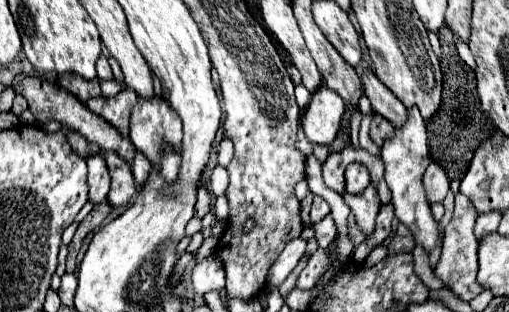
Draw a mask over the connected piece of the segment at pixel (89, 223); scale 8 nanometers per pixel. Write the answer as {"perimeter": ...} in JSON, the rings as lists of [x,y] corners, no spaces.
{"perimeter":[[[104,201],[104,203],[98,203],[98,205],[94,205],[94,209],[86,215],[86,219],[78,225],[76,235],[74,235],[74,239],[72,239],[70,247],[68,247],[68,259],[66,259],[66,271],[68,271],[68,273],[74,273],[74,269],[76,269],[76,255],[78,255],[78,251],[80,251],[80,245],[82,245],[84,237],[86,237],[90,231],[94,231],[94,229],[106,219],[108,213],[110,213],[110,205],[108,205],[106,201]]]}

